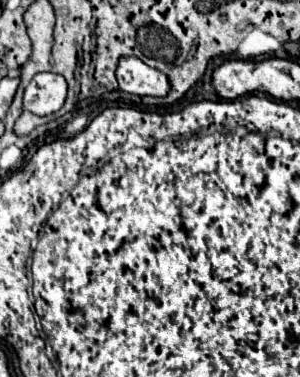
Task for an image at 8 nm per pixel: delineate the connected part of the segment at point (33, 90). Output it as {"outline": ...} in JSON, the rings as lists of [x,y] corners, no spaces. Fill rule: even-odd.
{"outline":[[[38,73],[24,91],[24,109],[34,115],[56,113],[66,99],[66,79],[58,73]]]}

